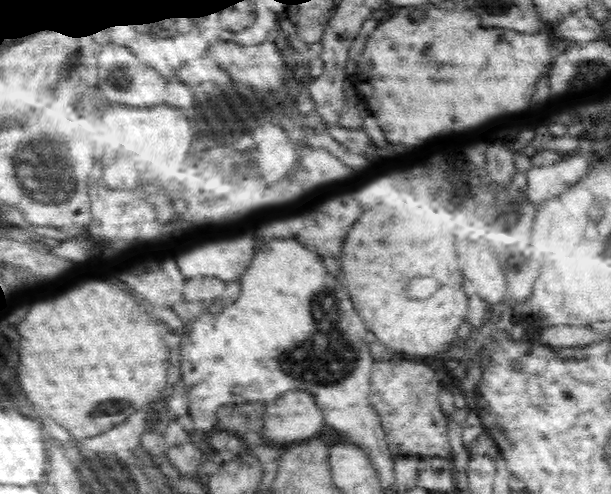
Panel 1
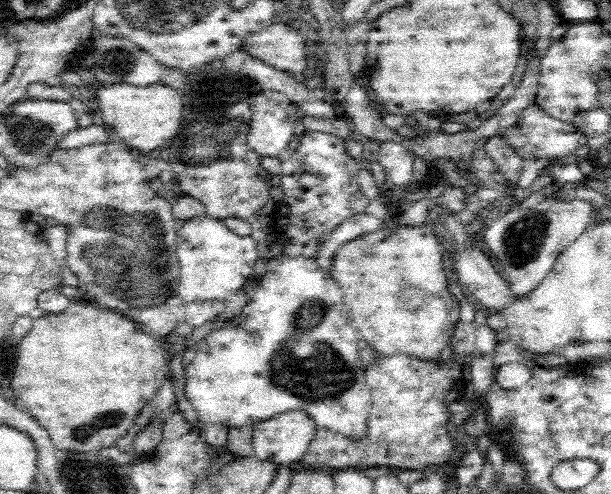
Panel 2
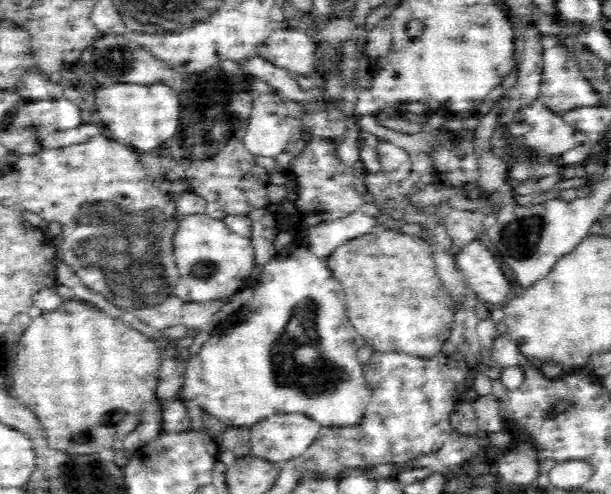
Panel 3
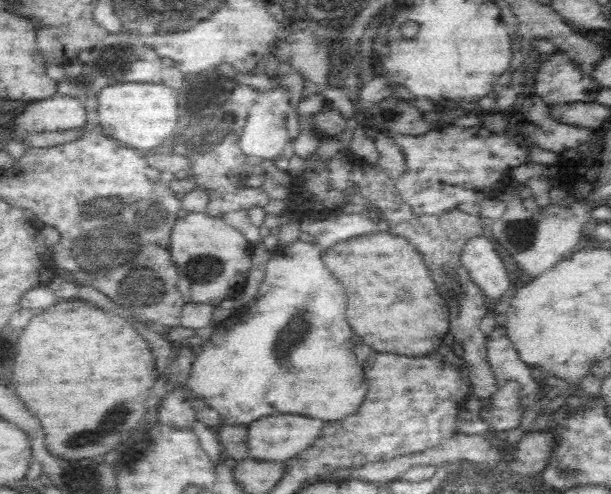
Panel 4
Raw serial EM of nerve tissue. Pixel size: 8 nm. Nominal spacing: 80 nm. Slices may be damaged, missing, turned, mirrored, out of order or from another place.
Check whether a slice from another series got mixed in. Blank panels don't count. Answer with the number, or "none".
none

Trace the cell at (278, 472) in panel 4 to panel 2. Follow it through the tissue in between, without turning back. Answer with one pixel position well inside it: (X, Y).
(241, 482)

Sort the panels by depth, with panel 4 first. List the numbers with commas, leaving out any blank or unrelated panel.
4, 3, 2, 1

